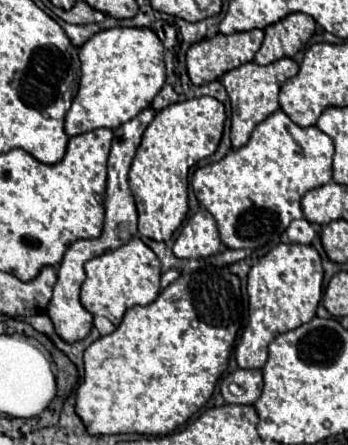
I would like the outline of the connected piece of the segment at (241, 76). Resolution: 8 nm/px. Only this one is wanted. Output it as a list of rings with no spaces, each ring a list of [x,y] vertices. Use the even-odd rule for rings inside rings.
[[[279,58],[267,66],[247,62],[247,64],[241,64],[239,68],[225,72],[223,86],[231,100],[231,144],[233,144],[233,148],[245,146],[253,128],[279,108],[279,102],[277,102],[279,88],[287,78],[295,76],[297,70],[299,70],[299,66],[293,58]]]

